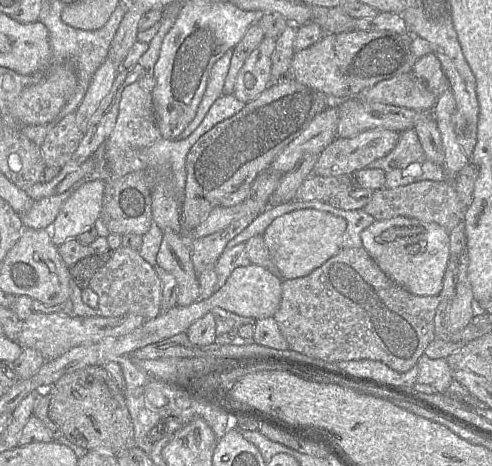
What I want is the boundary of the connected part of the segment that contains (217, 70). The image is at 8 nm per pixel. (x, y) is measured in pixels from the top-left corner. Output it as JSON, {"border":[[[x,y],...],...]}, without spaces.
{"border":[[[232,50],[224,54],[213,65],[210,71],[206,90],[198,106],[196,115],[177,140],[185,139],[191,135],[201,124],[213,103],[223,94],[223,88],[228,74],[231,57]]]}

